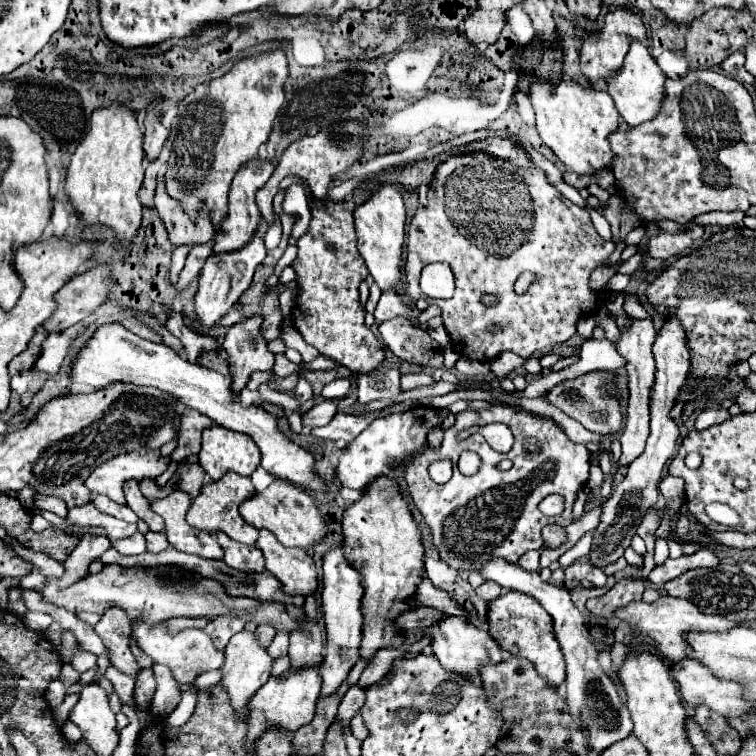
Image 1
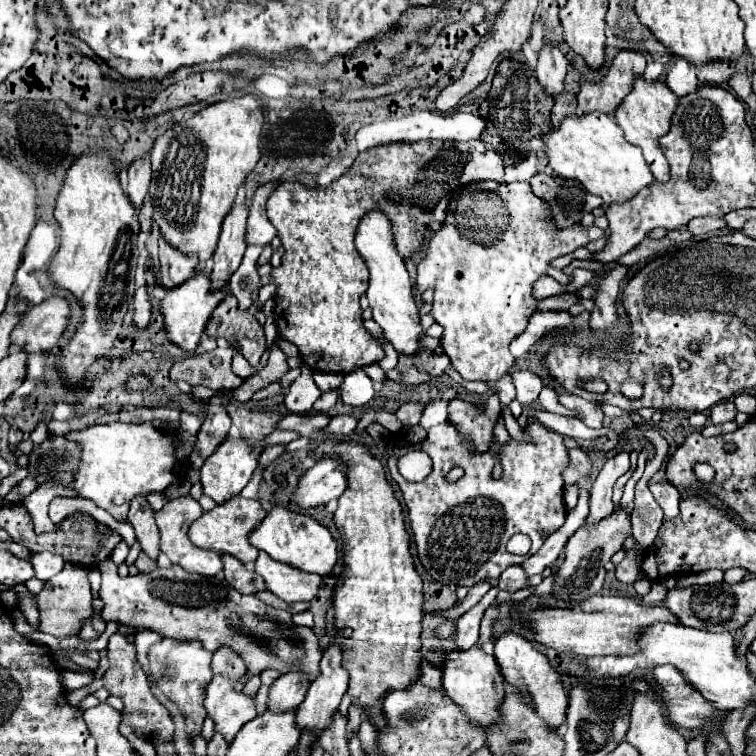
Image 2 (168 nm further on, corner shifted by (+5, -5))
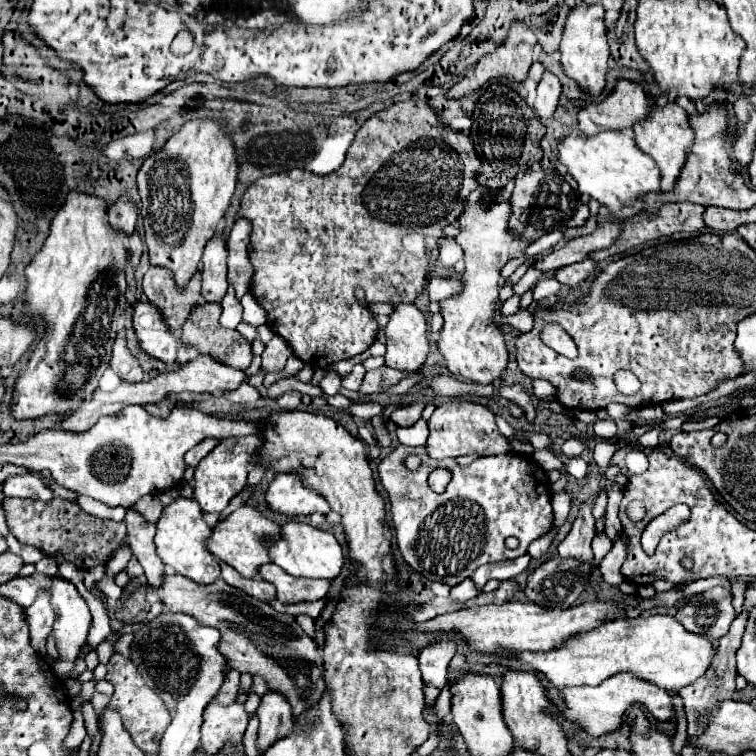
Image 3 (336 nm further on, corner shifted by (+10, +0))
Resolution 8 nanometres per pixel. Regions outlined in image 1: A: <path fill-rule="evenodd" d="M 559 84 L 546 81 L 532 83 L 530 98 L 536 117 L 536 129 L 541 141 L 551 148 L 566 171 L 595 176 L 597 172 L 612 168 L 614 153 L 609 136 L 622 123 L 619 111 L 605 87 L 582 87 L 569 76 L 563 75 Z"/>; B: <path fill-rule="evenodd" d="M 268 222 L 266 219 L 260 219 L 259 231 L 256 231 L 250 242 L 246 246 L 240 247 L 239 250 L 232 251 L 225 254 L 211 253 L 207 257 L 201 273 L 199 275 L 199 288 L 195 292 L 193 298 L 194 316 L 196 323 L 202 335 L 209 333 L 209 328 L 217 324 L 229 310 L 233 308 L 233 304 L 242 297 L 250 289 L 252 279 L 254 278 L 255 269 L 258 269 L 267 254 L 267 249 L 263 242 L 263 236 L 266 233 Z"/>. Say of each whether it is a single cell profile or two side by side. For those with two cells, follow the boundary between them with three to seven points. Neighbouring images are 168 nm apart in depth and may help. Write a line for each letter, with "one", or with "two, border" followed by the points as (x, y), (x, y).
A: one
B: one

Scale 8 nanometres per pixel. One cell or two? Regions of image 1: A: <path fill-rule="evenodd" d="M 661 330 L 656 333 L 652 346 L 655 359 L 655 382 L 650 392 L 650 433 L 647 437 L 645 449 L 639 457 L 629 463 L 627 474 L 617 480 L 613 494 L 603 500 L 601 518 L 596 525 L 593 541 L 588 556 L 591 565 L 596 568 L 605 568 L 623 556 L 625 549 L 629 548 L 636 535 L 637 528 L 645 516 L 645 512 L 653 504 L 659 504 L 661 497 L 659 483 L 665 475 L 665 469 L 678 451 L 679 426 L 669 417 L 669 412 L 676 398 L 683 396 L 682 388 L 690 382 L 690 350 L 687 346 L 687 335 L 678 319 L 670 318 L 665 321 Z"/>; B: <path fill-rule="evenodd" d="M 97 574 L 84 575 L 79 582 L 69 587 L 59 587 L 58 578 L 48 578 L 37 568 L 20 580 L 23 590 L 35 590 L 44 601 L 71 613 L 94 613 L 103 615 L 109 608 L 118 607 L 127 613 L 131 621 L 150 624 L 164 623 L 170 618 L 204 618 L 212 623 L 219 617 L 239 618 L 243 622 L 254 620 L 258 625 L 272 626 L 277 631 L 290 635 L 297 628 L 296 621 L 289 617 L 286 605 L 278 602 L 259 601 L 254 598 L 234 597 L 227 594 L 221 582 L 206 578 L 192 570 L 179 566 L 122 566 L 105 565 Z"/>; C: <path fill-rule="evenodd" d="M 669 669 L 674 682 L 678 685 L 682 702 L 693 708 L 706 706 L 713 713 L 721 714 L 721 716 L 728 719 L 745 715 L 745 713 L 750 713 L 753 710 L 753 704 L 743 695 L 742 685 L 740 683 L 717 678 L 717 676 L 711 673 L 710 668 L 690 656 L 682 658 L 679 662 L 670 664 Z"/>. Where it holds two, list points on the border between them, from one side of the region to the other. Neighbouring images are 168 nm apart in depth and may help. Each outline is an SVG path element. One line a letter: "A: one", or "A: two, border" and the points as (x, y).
A: one
B: one
C: one

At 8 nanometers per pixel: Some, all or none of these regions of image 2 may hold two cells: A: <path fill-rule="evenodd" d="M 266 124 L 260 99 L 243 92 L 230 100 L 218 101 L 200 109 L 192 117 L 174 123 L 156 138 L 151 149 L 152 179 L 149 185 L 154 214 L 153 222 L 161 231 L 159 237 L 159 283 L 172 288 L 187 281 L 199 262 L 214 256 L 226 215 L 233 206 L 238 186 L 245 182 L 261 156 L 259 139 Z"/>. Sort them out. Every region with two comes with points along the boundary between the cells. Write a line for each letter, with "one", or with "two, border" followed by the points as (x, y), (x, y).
A: two, border (161, 237), (163, 236), (177, 248), (187, 253), (195, 253), (199, 261)

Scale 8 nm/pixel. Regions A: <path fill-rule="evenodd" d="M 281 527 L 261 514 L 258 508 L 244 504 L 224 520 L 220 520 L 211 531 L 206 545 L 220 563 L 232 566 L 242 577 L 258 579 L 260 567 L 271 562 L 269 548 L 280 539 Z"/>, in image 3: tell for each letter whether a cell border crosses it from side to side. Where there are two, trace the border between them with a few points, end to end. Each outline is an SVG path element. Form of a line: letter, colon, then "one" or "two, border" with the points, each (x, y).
A: one

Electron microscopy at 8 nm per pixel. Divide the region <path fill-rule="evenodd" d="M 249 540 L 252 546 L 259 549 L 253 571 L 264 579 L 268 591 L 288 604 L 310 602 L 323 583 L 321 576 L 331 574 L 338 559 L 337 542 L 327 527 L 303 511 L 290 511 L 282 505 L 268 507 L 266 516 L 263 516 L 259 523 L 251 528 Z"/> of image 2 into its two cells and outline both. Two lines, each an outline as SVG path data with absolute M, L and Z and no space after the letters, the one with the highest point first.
M282 505L268 507L266 516L251 528L249 540L259 552L268 553L272 559L320 576L331 574L338 559L337 542L327 527L303 511L290 511Z
M264 551L259 552L253 571L264 579L268 591L288 604L310 602L323 583L320 575L278 562Z

